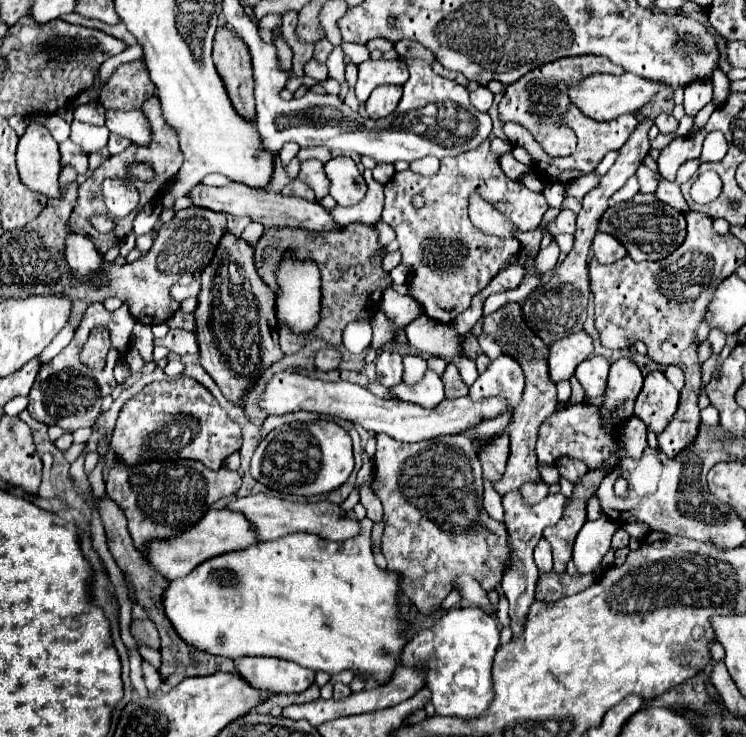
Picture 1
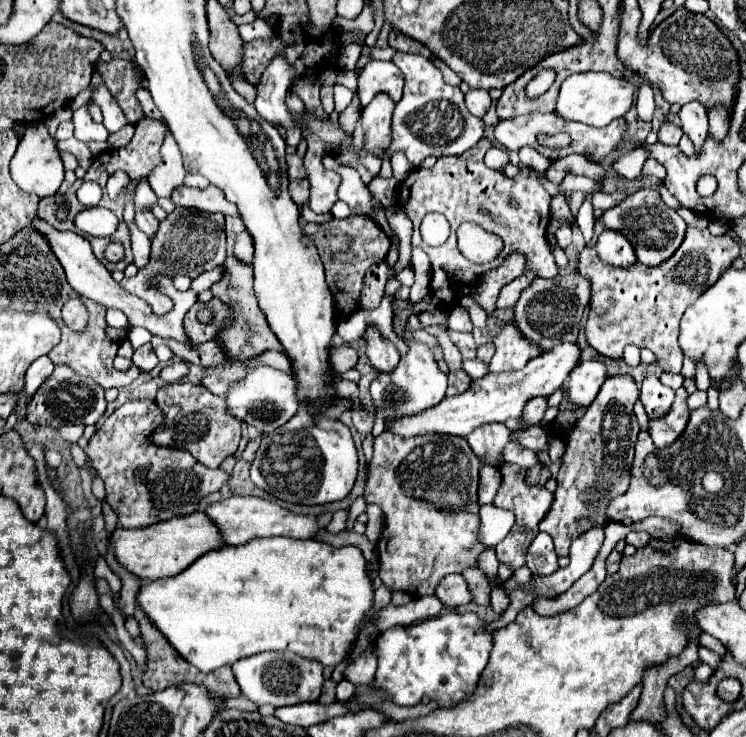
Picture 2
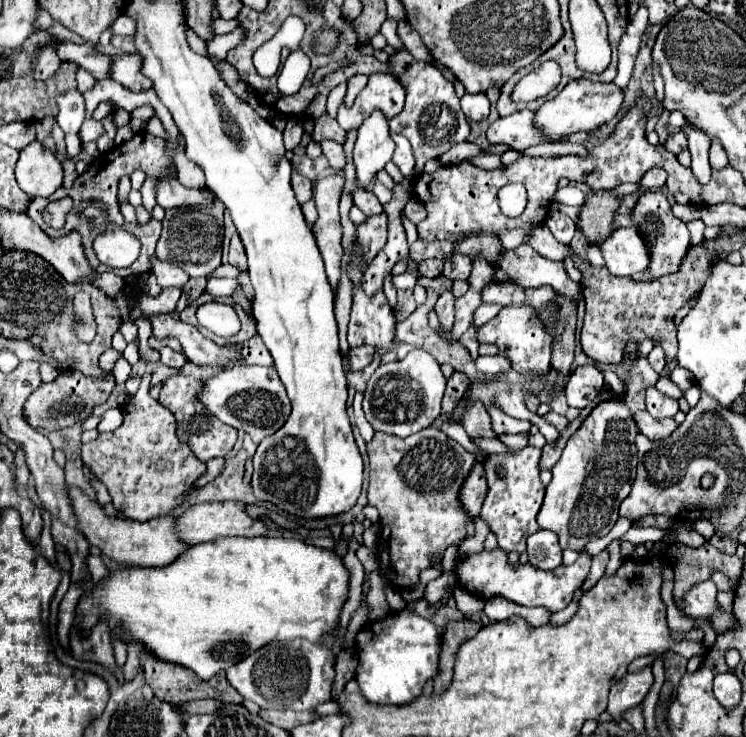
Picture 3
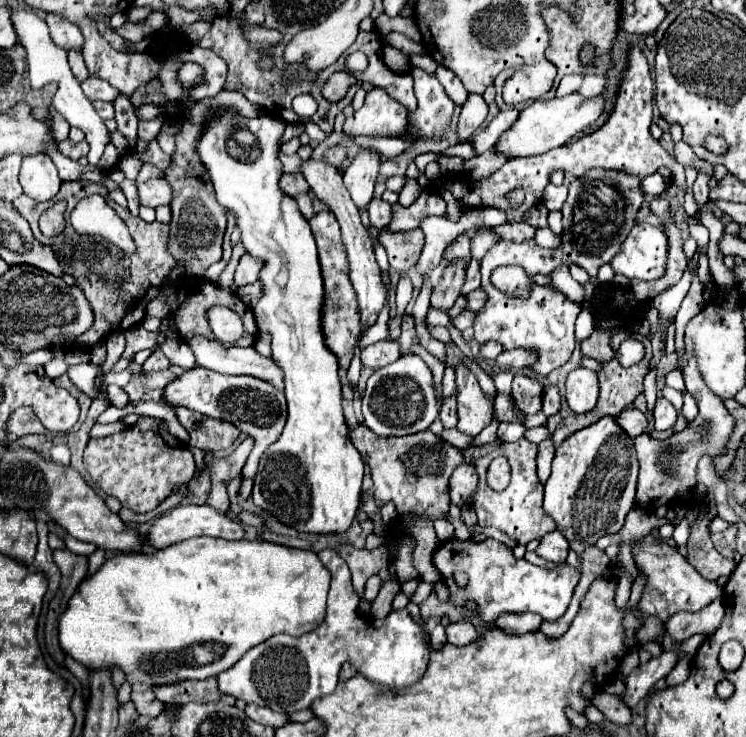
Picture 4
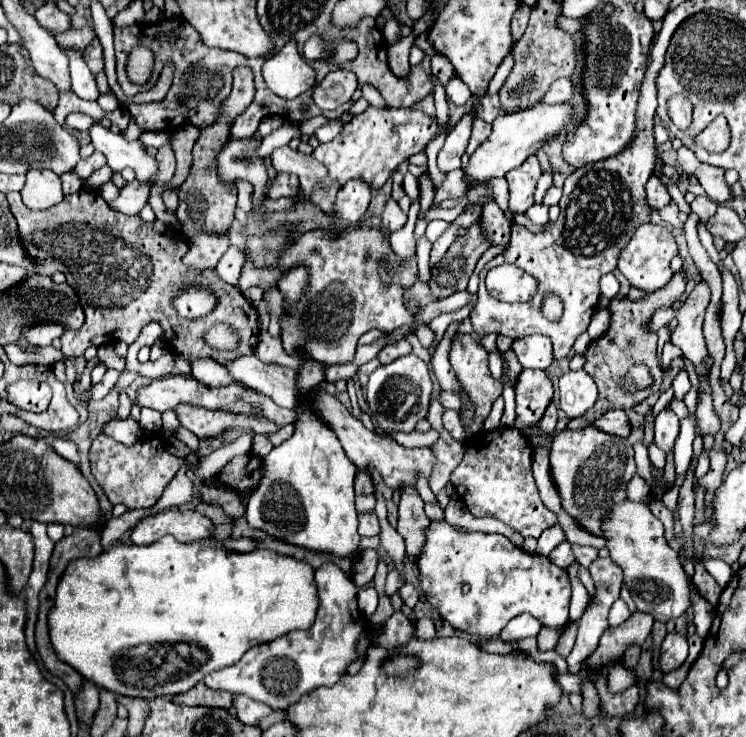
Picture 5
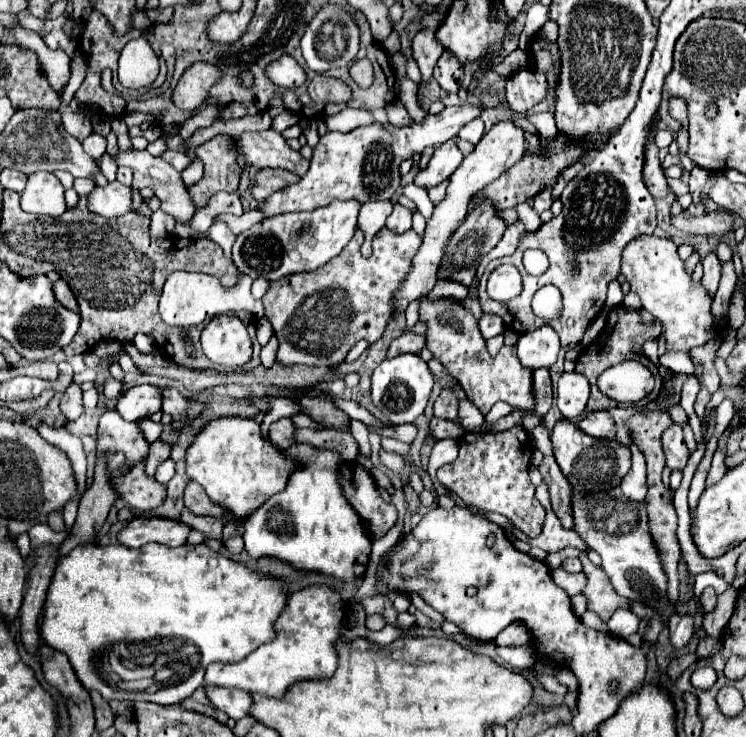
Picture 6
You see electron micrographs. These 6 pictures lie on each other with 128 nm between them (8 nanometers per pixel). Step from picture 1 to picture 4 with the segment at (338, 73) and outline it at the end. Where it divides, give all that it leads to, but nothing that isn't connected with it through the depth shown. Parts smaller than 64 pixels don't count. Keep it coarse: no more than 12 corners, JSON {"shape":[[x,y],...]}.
{"shape":[[372,88],[346,118],[346,134],[396,136],[408,130],[408,110]]}

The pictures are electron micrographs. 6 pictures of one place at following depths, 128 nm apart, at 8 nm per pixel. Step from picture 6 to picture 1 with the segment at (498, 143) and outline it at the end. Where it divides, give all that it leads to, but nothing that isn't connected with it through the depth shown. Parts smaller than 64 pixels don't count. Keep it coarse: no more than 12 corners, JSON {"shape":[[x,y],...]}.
{"shape":[[630,72],[588,76],[568,92],[596,120],[640,110],[660,82]]}

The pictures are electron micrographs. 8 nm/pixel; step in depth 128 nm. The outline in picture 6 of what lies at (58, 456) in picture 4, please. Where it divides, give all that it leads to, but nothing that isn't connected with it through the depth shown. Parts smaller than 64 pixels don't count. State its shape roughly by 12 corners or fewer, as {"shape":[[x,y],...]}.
{"shape":[[40,426],[44,440],[68,454],[76,478],[86,482],[80,438],[66,428]]}

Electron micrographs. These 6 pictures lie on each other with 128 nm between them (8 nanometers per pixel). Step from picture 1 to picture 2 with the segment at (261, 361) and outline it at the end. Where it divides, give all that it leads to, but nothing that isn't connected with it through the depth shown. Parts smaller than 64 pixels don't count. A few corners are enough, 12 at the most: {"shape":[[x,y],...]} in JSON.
{"shape":[[226,256],[210,292],[234,320],[216,342],[230,362],[282,352],[254,292],[254,268]]}

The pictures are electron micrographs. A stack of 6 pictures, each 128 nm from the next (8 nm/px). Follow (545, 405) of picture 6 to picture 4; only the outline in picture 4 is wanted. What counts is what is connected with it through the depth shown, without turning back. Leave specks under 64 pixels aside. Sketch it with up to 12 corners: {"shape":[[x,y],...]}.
{"shape":[[514,376],[512,398],[526,414],[542,406],[542,386]]}

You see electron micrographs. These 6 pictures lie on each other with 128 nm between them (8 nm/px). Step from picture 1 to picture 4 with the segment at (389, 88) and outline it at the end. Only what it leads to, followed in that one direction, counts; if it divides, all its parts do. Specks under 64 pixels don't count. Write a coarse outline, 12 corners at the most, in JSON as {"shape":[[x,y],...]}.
{"shape":[[362,148],[344,172],[358,208],[372,200],[382,154]]}

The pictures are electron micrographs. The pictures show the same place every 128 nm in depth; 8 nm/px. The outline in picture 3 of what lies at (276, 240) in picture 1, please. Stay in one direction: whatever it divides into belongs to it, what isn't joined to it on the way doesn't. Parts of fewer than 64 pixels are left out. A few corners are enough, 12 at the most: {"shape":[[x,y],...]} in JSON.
{"shape":[[386,212],[356,226],[364,264],[386,244]]}

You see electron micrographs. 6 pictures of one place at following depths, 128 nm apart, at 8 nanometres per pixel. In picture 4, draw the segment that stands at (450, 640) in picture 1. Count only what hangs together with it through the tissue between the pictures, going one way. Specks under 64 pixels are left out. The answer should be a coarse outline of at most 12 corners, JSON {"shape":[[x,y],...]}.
{"shape":[[332,548],[324,622],[276,634],[218,674],[224,694],[290,714],[332,694],[342,662],[392,692],[430,660],[406,608],[352,606]]}

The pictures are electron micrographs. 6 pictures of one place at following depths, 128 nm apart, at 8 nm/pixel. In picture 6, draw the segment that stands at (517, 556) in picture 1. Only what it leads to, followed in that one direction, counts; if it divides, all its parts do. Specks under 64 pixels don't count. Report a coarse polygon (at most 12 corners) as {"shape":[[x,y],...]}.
{"shape":[[528,432],[464,434],[438,480],[528,538],[546,510]]}

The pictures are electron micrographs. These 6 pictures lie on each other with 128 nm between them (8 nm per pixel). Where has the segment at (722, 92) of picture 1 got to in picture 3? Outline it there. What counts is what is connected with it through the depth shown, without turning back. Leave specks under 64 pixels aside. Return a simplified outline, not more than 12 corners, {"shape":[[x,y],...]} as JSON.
{"shape":[[714,138],[710,146],[710,164],[724,168],[728,164],[726,150]]}

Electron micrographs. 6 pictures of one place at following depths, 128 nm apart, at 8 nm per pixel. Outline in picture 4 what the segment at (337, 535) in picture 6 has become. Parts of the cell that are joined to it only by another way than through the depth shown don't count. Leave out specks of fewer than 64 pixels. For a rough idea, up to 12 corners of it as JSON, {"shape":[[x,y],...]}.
{"shape":[[214,110],[196,154],[262,262],[288,422],[254,504],[344,532],[364,460],[322,330],[316,242],[274,116]]}

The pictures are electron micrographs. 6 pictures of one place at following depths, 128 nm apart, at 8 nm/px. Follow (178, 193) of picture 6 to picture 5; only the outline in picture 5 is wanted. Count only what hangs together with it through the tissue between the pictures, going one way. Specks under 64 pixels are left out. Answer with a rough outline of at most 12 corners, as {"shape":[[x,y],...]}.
{"shape":[[102,124],[88,132],[94,150],[108,166],[130,166],[136,180],[152,180],[156,160],[138,142],[128,142]]}

